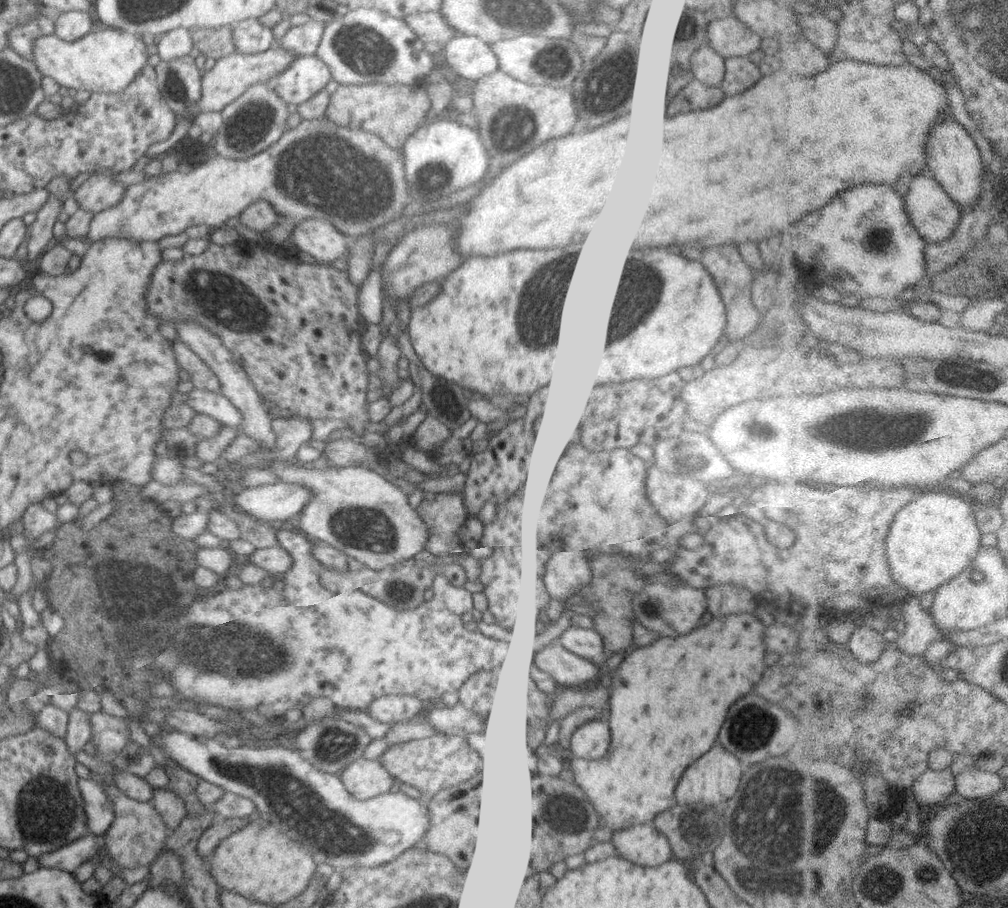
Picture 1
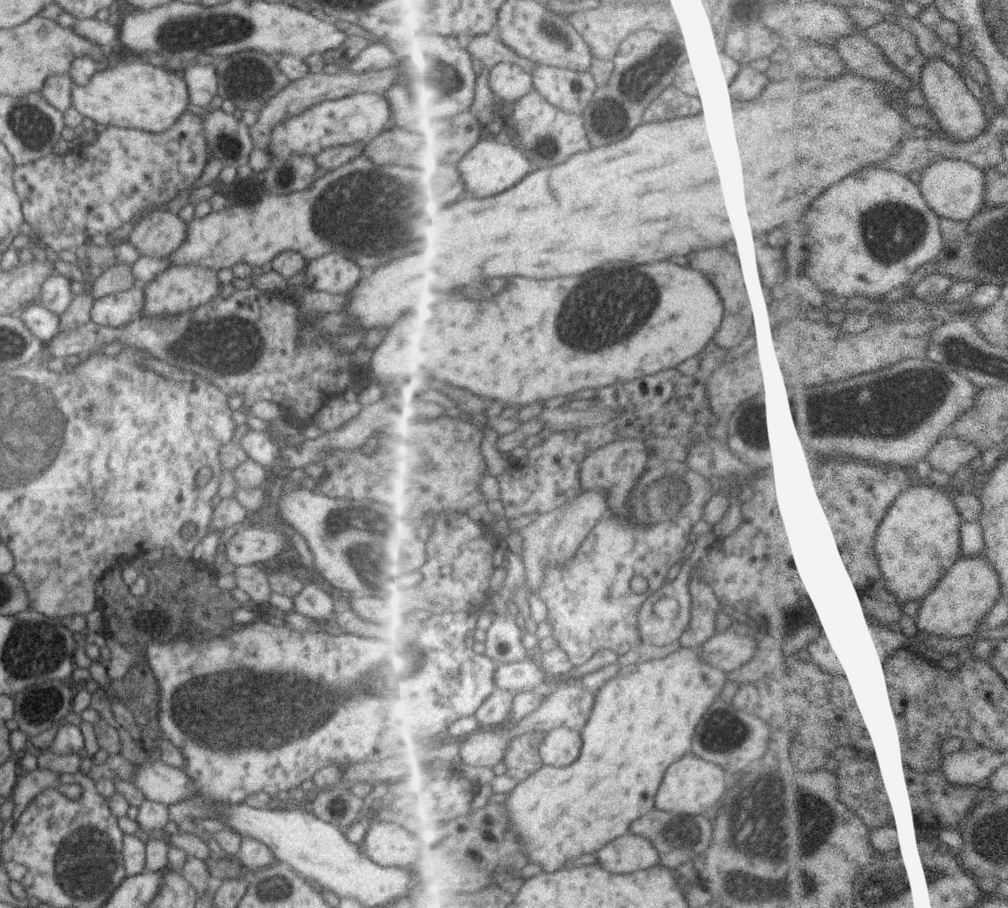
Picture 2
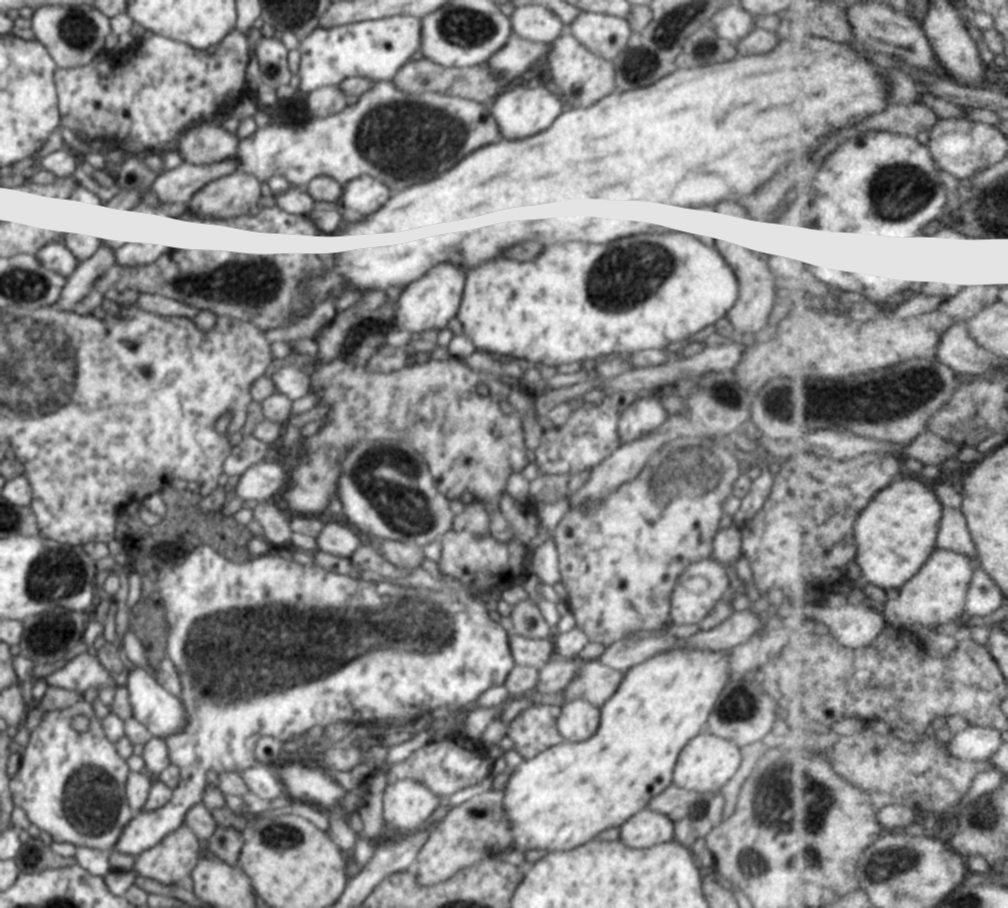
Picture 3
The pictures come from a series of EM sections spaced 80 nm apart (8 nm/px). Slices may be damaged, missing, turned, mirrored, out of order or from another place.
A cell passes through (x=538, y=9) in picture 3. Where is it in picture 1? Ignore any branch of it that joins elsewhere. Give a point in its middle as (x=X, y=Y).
(x=470, y=55)

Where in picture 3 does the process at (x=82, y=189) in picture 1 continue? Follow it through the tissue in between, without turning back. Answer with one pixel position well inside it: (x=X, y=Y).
(x=209, y=144)

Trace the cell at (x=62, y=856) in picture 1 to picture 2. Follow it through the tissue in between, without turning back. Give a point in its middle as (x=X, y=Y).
(x=131, y=899)

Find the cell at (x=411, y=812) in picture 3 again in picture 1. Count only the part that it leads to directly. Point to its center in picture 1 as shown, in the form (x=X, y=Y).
(x=365, y=778)

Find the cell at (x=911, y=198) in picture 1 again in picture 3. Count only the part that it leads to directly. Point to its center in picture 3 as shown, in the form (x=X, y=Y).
(x=966, y=149)

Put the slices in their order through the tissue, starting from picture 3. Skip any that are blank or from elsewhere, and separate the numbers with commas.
3, 2, 1

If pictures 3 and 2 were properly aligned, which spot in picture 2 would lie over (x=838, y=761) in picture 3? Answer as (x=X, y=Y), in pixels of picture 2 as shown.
(x=830, y=784)

